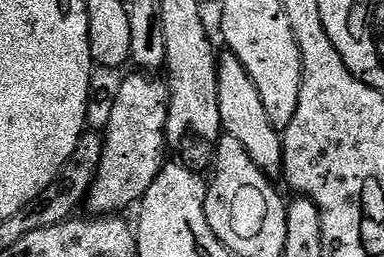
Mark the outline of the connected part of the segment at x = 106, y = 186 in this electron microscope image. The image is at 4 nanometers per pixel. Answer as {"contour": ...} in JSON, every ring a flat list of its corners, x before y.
{"contour":[[135,71,132,77,124,76,113,115,102,134,103,154,95,181,85,200,86,208,91,208,92,214,115,215,123,211,119,209,138,206,164,167,163,148,169,145,166,133,168,86,155,77,158,76,143,71]]}

